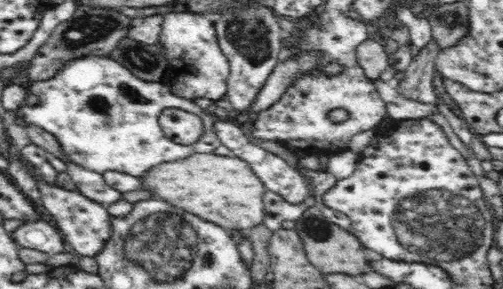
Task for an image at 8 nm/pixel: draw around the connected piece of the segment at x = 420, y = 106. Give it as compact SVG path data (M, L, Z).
M378 78L374 79L374 85L376 85L378 94L382 97L384 103L386 103L387 114L392 118L392 121L426 119L428 114L437 112L437 107L434 105L424 104L402 96L397 91L397 87L392 83L382 81Z

